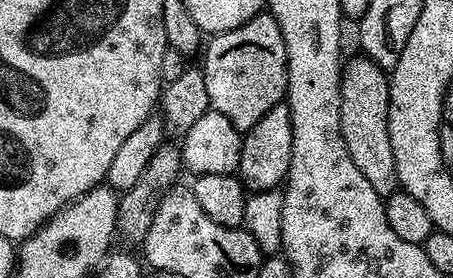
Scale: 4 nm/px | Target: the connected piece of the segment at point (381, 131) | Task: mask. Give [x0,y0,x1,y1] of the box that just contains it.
[340,54,400,198]

